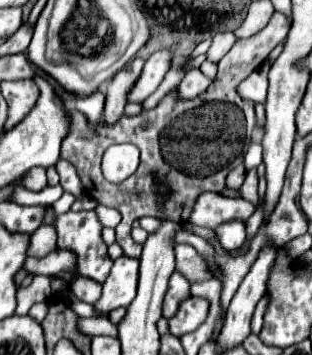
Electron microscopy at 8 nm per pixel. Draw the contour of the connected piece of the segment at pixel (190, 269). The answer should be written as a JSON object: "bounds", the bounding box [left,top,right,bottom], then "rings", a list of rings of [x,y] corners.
{"bounds":[175,245,211,283],"rings":[[[175,245],[175,267],[191,283],[211,279],[211,277],[207,277],[207,273],[203,273],[203,259],[191,245]]]}

